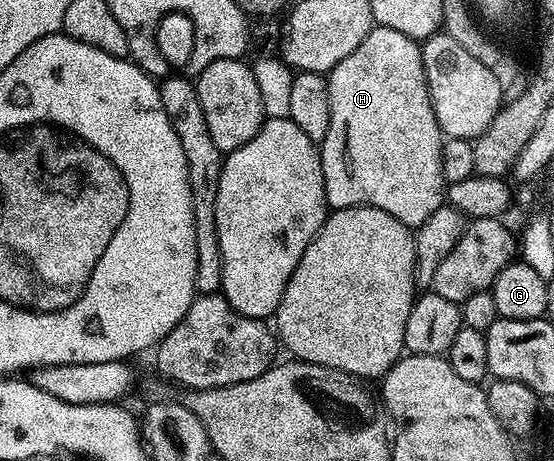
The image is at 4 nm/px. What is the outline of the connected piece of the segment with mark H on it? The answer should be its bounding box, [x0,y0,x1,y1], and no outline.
[320,26,444,229]

